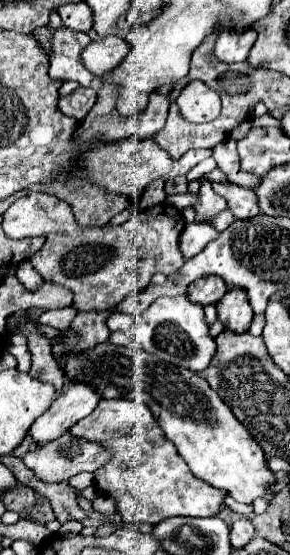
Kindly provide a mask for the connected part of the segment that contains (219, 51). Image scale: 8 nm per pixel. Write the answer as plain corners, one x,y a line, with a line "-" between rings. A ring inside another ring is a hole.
227,30
227,32
219,34
213,54
219,62
225,62
225,64
245,62
253,42
255,42
255,30
247,30
247,34
239,36
239,38
235,38
235,34
231,34
231,30

